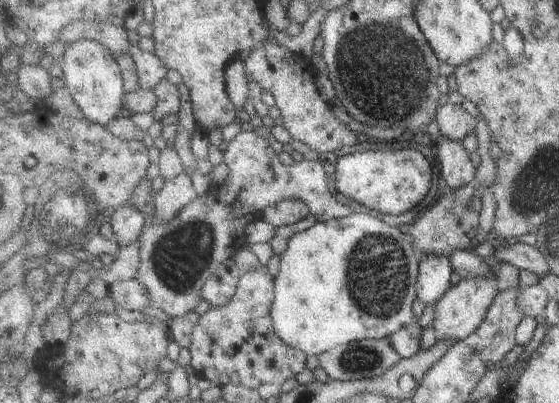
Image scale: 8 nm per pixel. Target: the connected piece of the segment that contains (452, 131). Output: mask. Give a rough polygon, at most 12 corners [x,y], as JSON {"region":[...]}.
{"region":[[461,104],[437,109],[442,135],[461,142],[476,131],[474,119]]}

